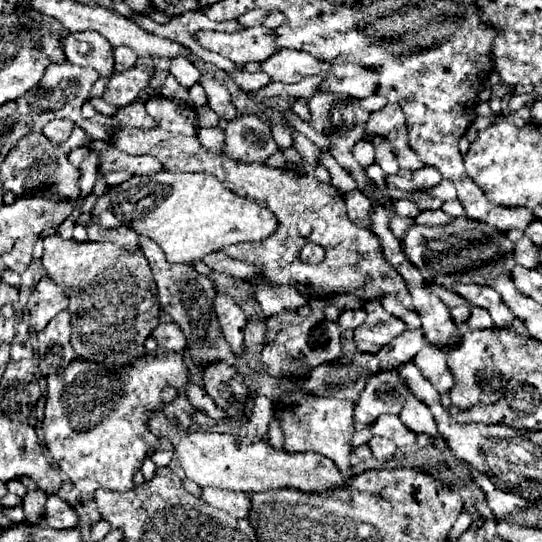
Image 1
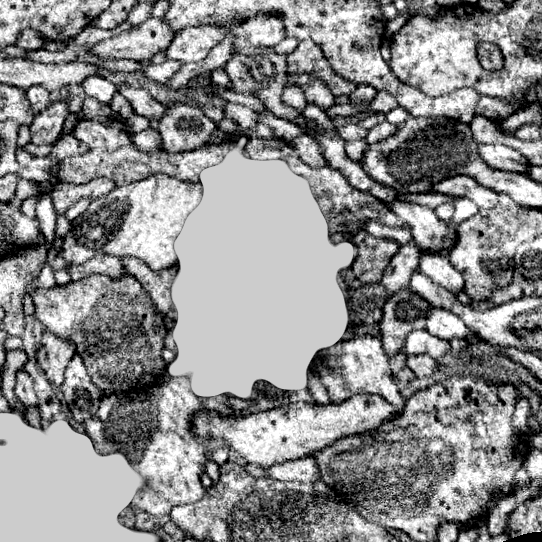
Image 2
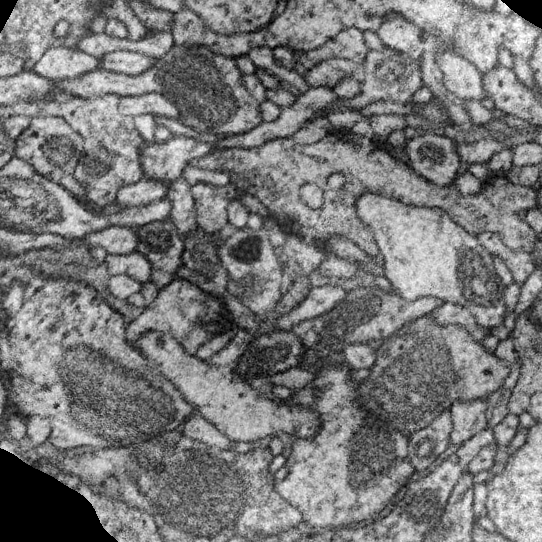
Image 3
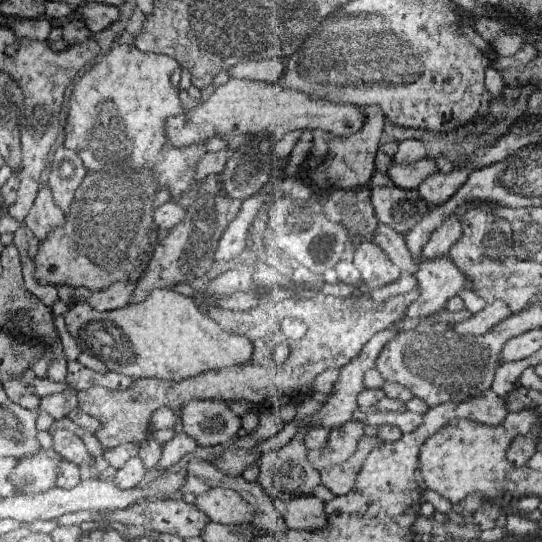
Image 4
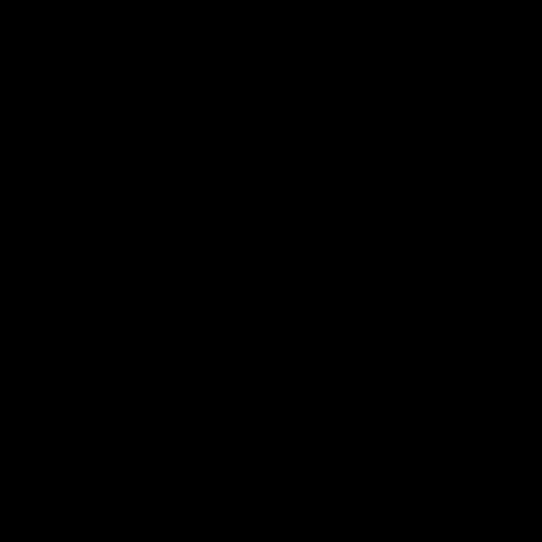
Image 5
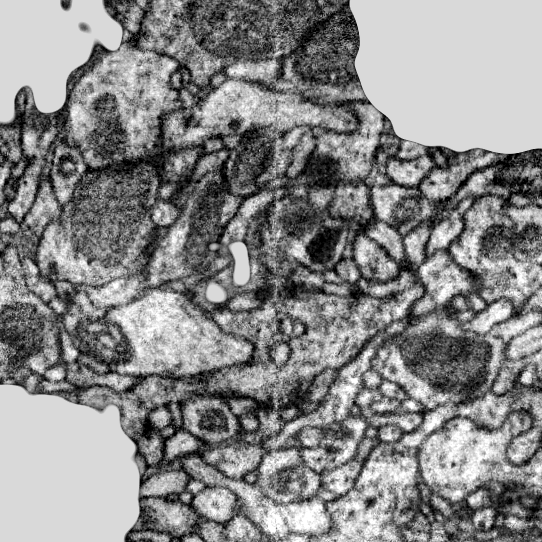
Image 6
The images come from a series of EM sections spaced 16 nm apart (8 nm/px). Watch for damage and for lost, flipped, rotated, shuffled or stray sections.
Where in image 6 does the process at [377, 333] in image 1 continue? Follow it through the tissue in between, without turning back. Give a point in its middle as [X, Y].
[374, 263]

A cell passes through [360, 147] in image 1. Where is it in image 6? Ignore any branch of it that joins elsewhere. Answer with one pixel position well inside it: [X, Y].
[309, 437]

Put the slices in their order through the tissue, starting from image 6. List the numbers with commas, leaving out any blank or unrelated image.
6, 4, 3, 2, 1

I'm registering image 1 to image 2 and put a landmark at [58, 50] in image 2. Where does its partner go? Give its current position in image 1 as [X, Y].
[160, 23]

